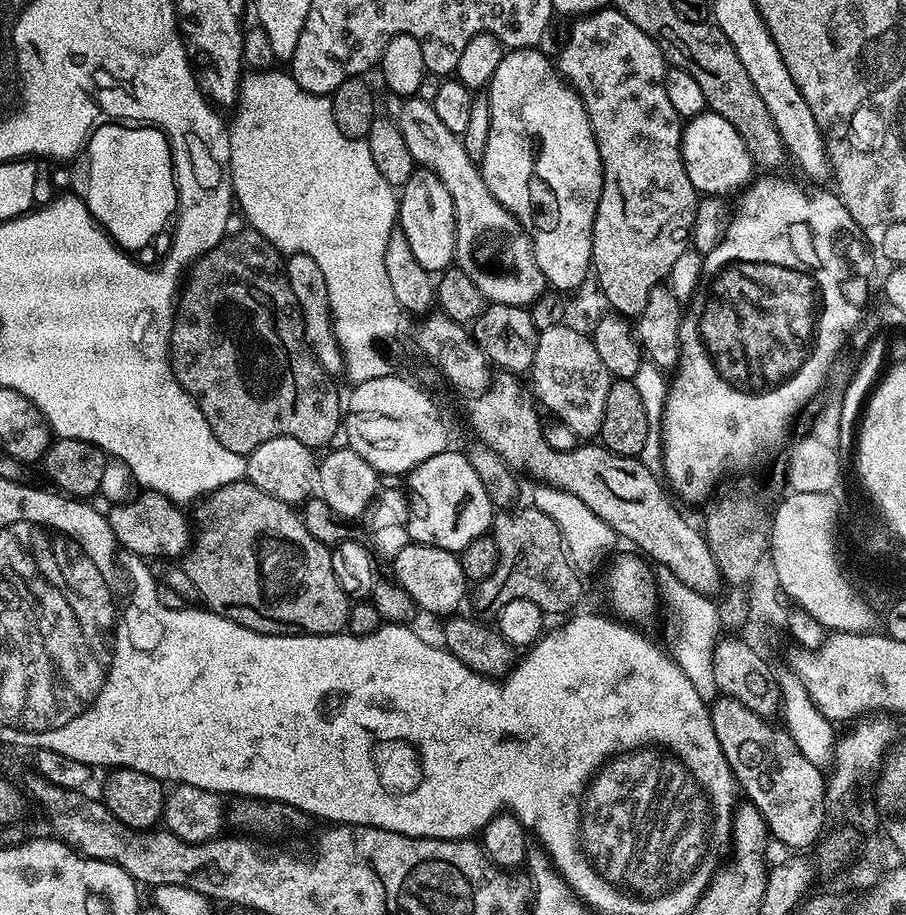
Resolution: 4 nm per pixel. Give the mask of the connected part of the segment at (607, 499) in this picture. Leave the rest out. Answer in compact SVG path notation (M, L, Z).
M501 371L493 375L491 383L486 391L479 393L472 404L472 409L468 412L468 420L472 423L472 428L476 431L476 440L484 444L496 455L508 464L509 468L528 476L533 476L536 482L541 485L548 485L552 488L574 494L579 501L584 502L602 519L609 524L617 537L629 540L632 544L637 544L639 551L643 553L649 561L661 564L665 568L667 575L684 583L690 590L696 591L700 595L716 598L721 595L720 584L722 577L720 567L714 562L714 554L710 554L710 546L704 538L703 531L696 528L672 505L673 497L669 489L656 481L657 473L653 469L645 466L643 460L635 456L619 456L596 442L588 442L585 446L577 447L574 452L559 452L546 442L544 437L544 424L536 417L537 401L533 393L527 387L520 385L521 377L511 372Z

